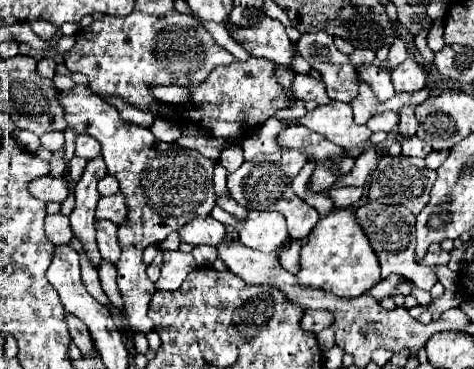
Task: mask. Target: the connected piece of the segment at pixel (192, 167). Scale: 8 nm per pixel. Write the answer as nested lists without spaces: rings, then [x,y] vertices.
[[[75,85],[69,93],[59,93],[65,105],[65,119],[77,133],[87,133],[101,143],[103,159],[127,199],[129,219],[119,225],[121,257],[117,261],[117,287],[123,297],[123,315],[133,333],[151,333],[153,321],[147,317],[149,301],[155,293],[153,281],[145,273],[141,259],[147,245],[163,241],[169,233],[179,231],[199,215],[209,215],[215,207],[213,169],[215,161],[201,153],[181,149],[177,143],[159,141],[149,129],[137,127],[121,119],[119,111],[97,97],[87,85]]]

